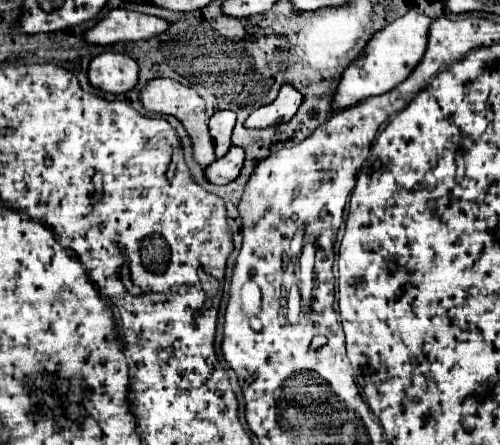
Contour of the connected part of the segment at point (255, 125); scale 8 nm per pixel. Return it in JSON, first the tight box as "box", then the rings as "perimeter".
{"box":[244,85,302,129],"perimeter":[[[284,85],[280,89],[276,101],[266,105],[266,107],[256,109],[244,121],[244,125],[248,129],[264,129],[264,127],[270,127],[270,125],[276,125],[276,123],[286,123],[296,115],[300,103],[302,103],[302,95],[294,87]]]}

